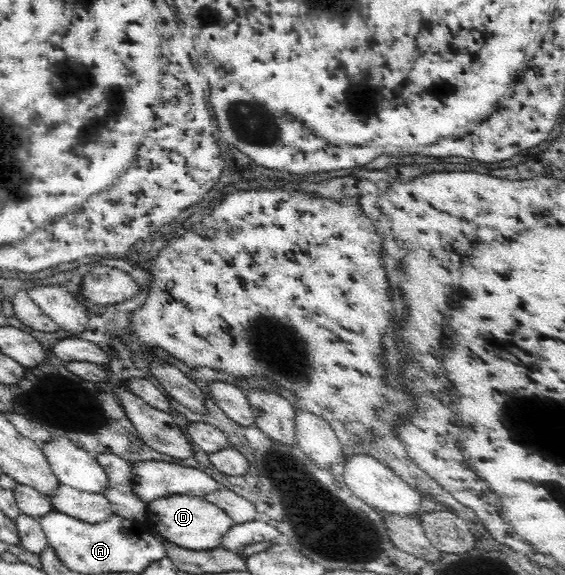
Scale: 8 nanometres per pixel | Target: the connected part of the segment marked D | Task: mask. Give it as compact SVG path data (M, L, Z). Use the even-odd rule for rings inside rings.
M169 495L147 503L146 521L154 524L155 530L163 535L168 542L192 551L211 550L214 547L221 546L224 535L234 524L223 509L220 509L217 505L210 503L205 498L187 495Z

